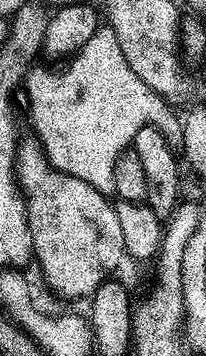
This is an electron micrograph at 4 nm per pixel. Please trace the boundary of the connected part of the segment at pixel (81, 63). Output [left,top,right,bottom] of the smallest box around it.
[23,24,185,196]

